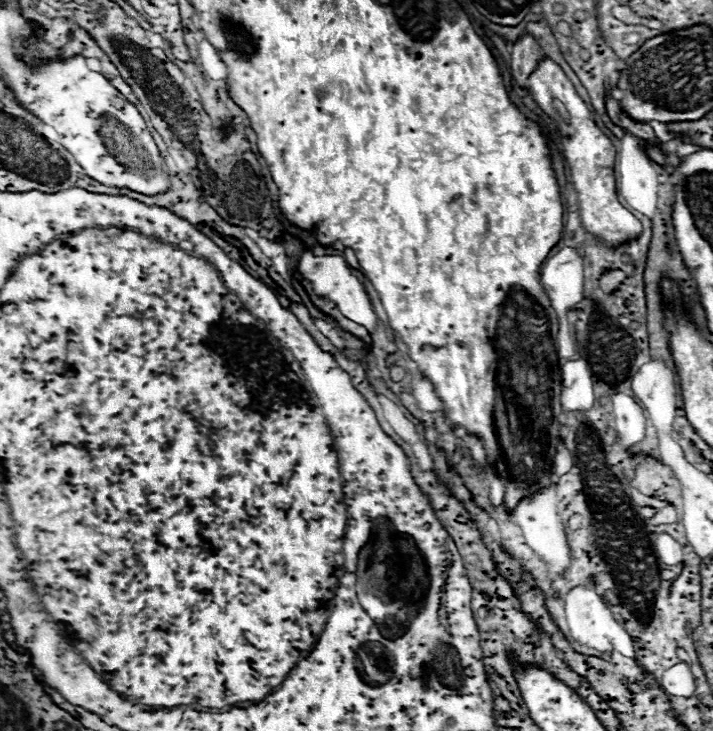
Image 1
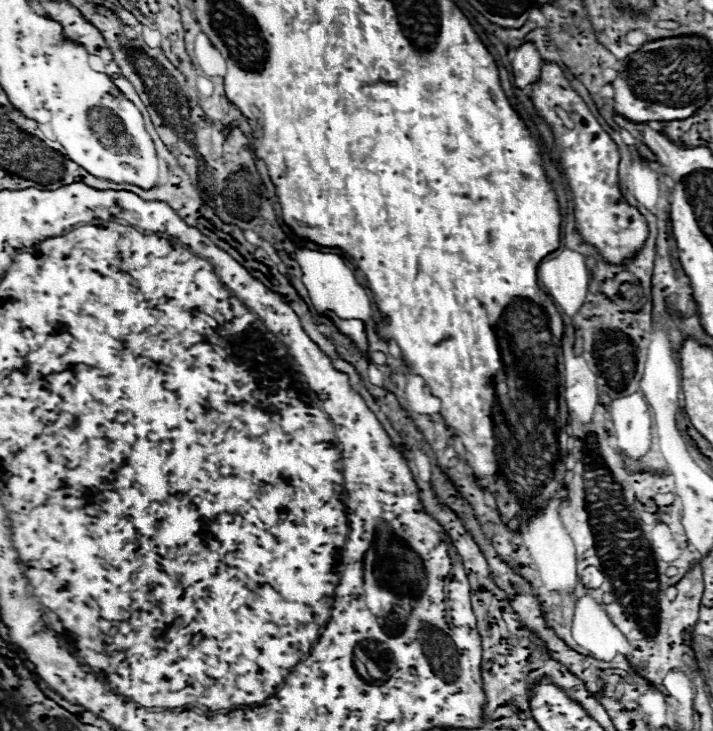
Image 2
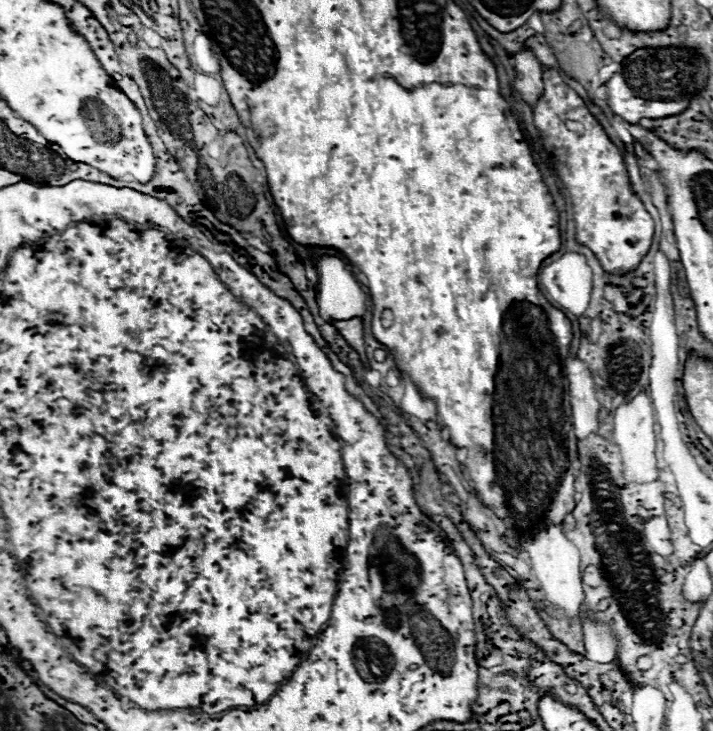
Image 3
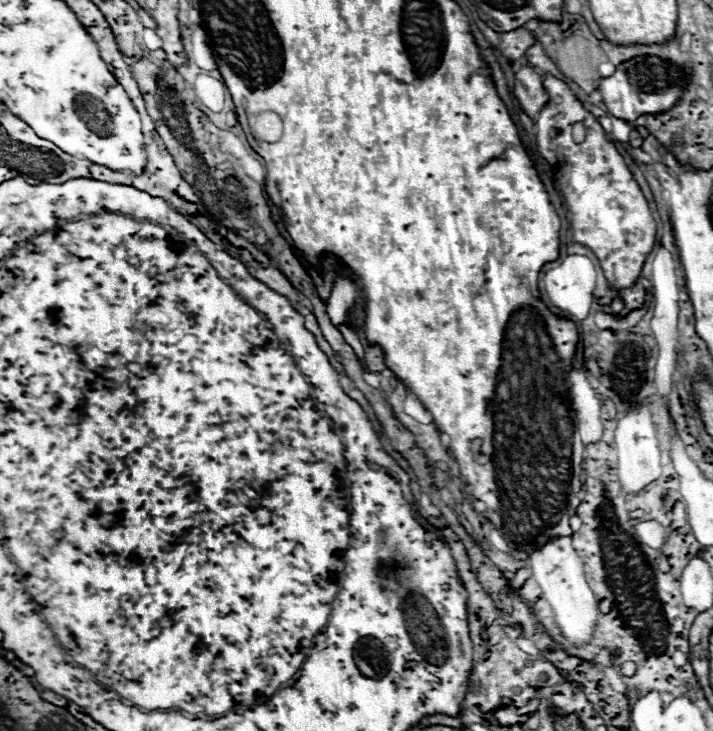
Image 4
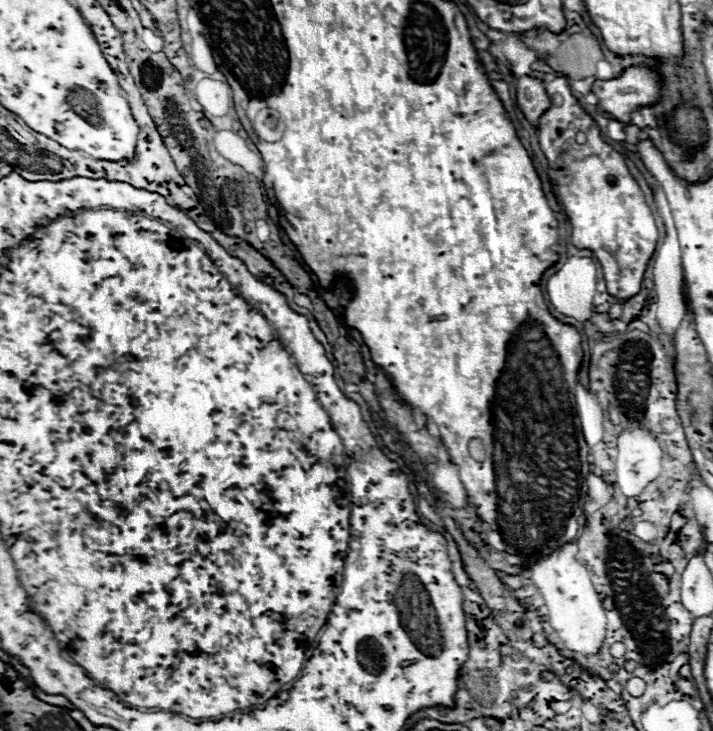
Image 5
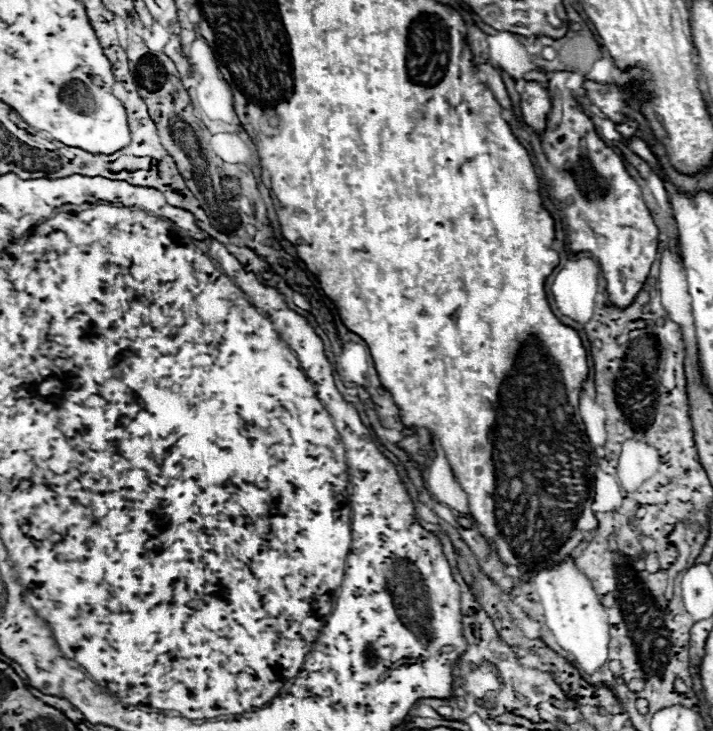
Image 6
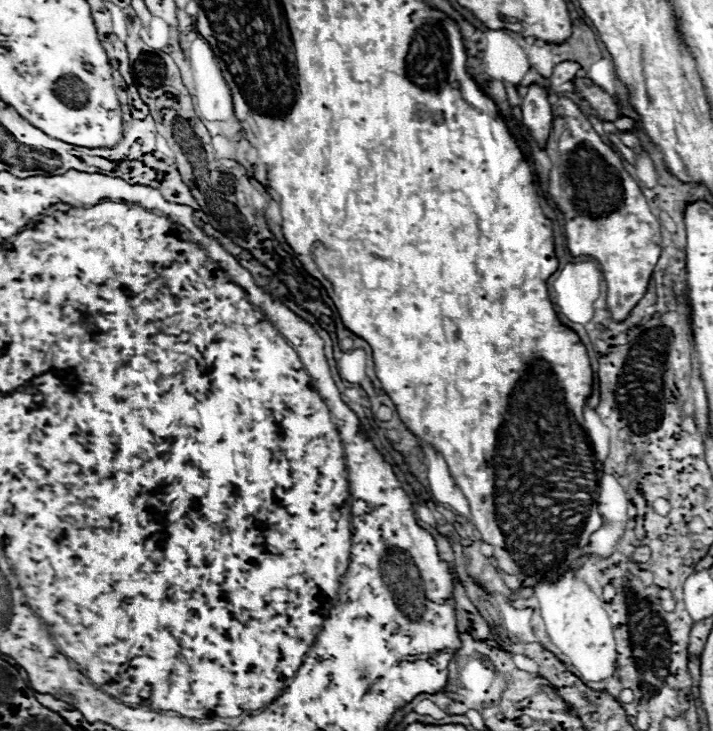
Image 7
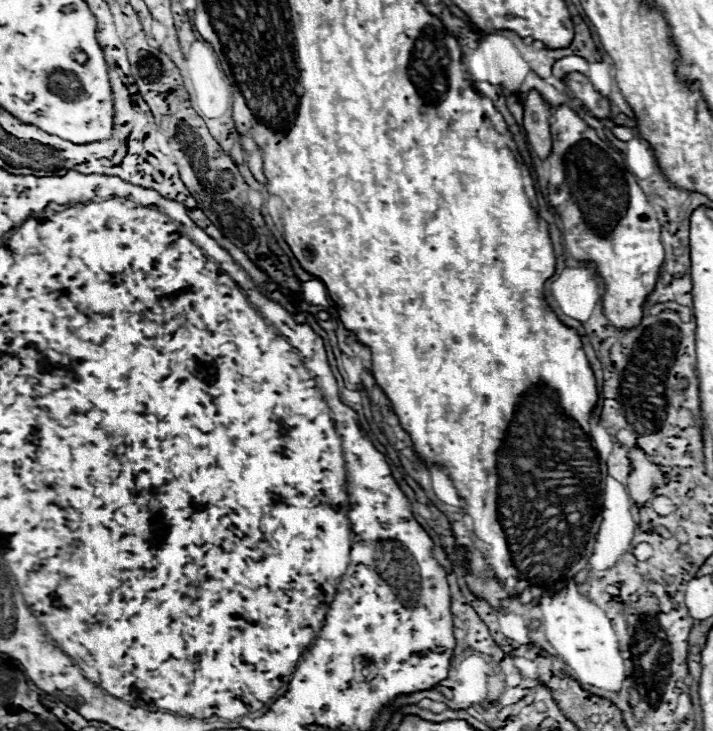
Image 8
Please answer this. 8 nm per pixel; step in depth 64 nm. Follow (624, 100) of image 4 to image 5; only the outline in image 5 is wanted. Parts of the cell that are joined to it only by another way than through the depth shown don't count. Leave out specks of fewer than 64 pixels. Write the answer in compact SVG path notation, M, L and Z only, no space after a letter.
M628 68L620 78L598 80L592 86L598 98L598 106L610 114L614 120L628 124L630 114L638 106L648 106L658 102L660 84L652 70L648 68Z

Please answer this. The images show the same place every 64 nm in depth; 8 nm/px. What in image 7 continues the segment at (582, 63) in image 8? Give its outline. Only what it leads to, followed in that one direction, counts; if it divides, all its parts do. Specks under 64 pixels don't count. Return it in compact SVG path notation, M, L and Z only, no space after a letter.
M560 62L554 66L552 70L552 76L550 76L550 82L568 82L574 78L574 74L580 70L582 66L578 62Z

